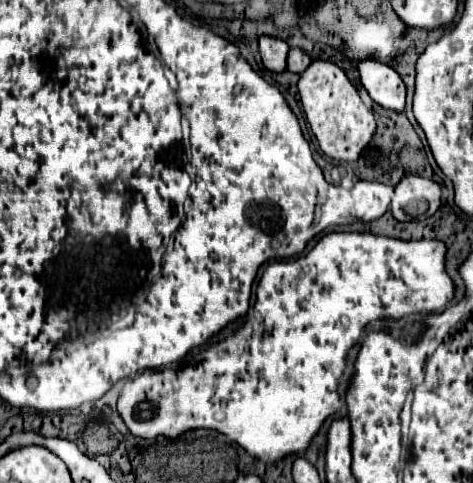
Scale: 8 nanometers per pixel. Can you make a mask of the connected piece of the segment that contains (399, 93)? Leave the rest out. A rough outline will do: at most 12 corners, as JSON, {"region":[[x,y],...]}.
{"region":[[358,62],[360,82],[386,110],[404,112],[406,84],[390,66]]}

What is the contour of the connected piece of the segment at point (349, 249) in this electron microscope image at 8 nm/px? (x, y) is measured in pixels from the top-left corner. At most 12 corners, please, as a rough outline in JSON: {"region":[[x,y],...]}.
{"region":[[330,232],[254,314],[124,382],[134,436],[276,466],[340,412],[366,324],[444,310],[442,240]]}

